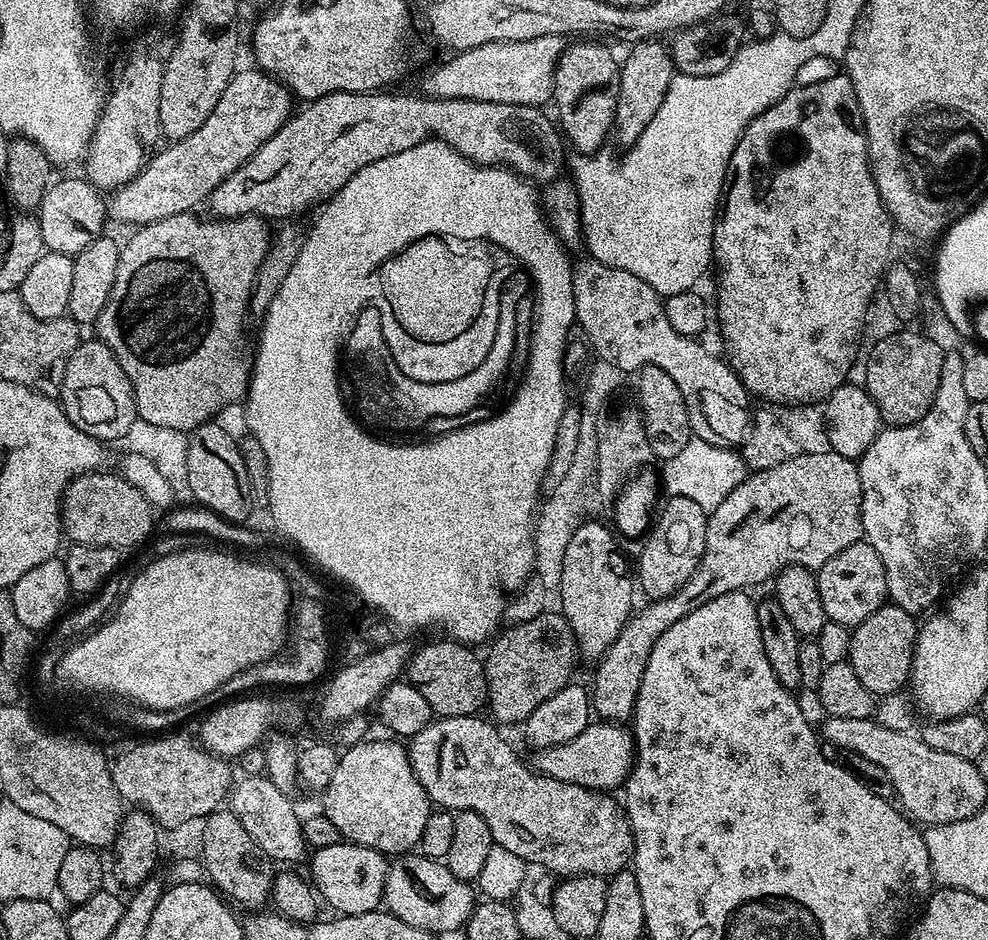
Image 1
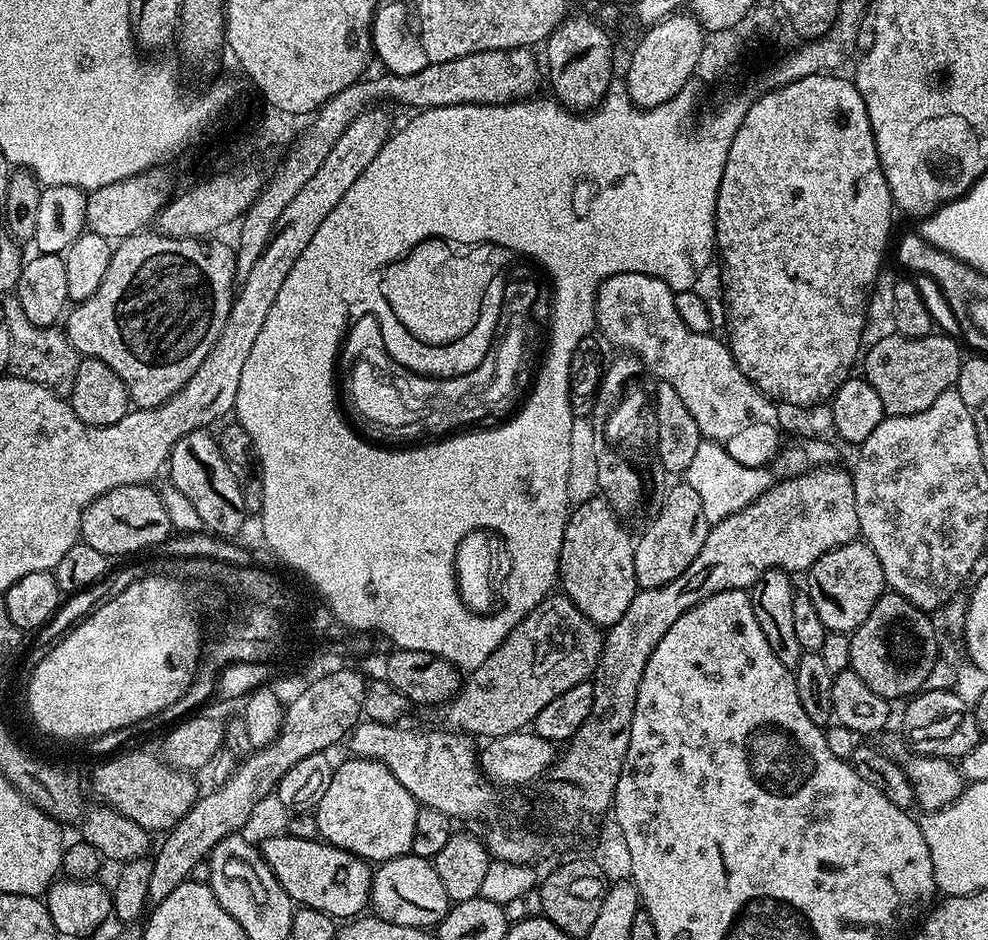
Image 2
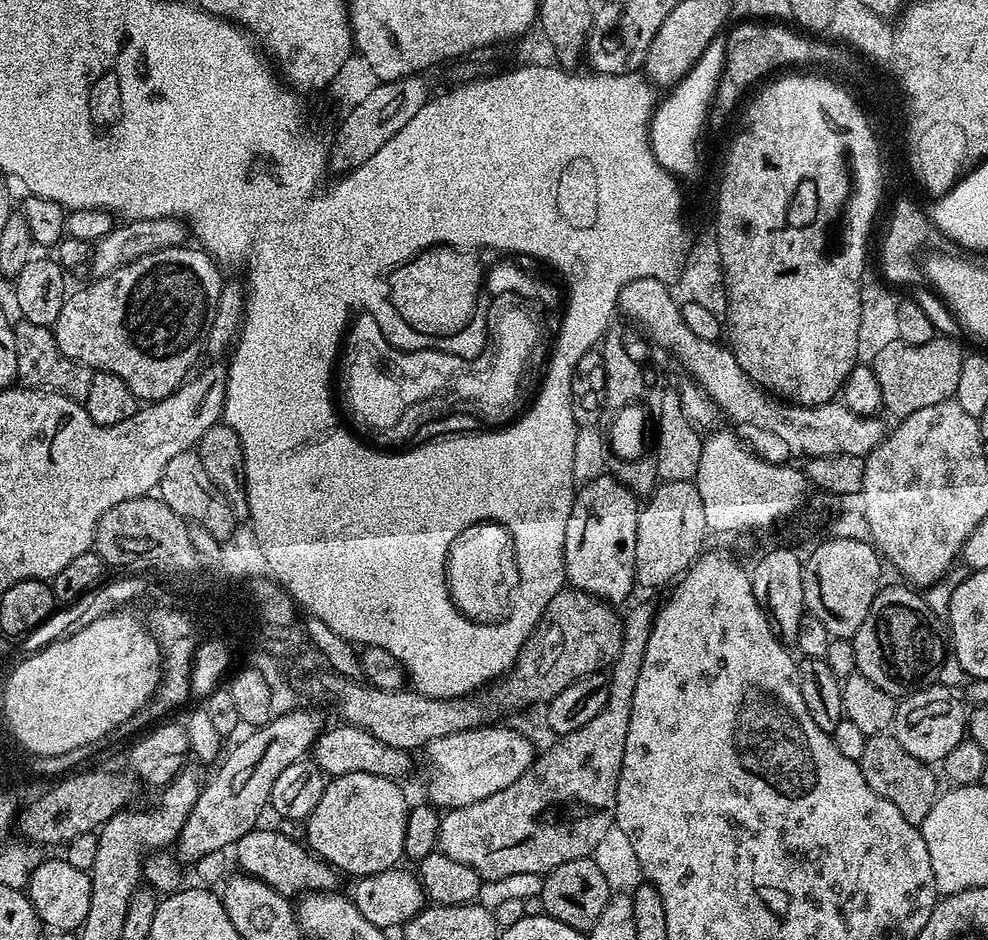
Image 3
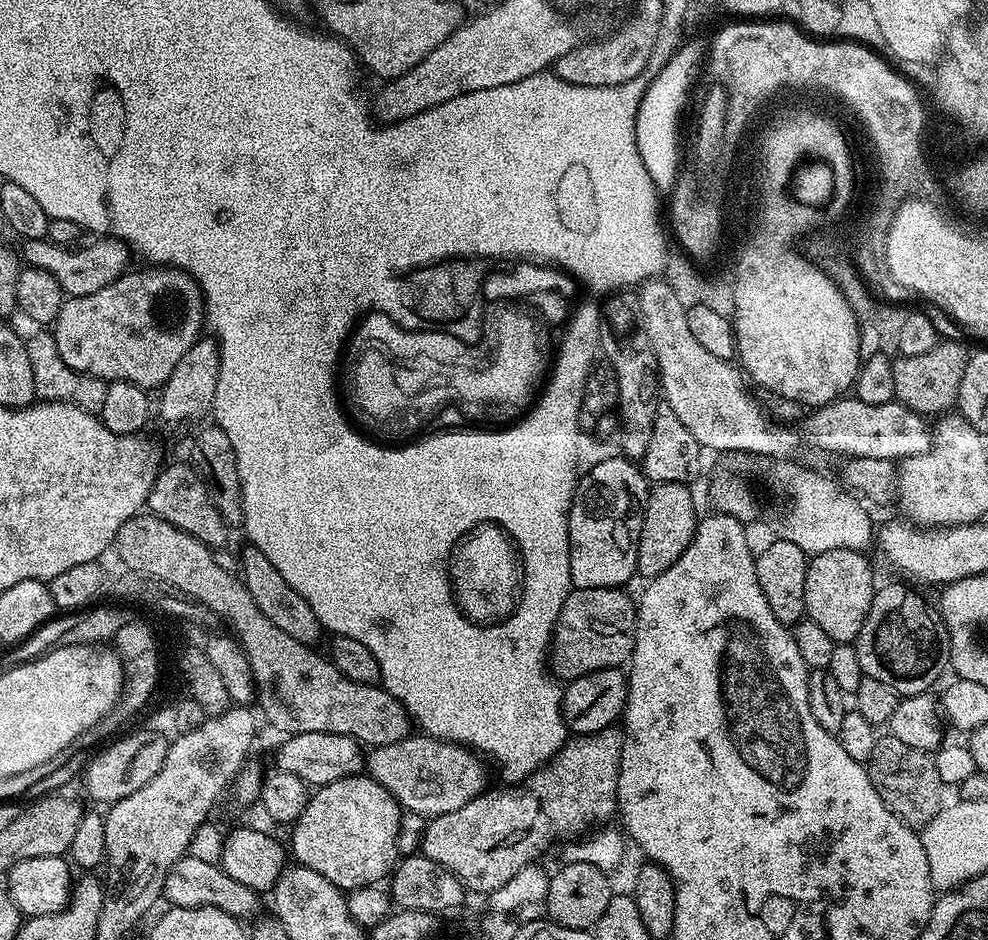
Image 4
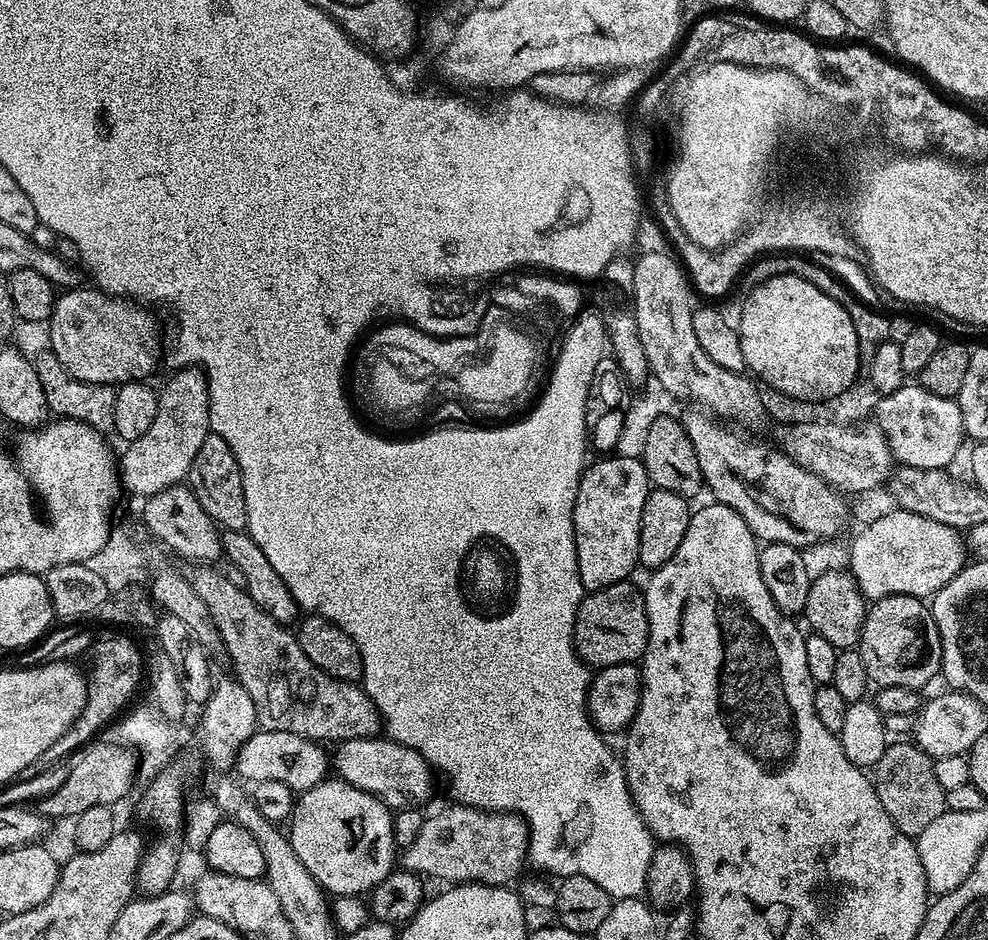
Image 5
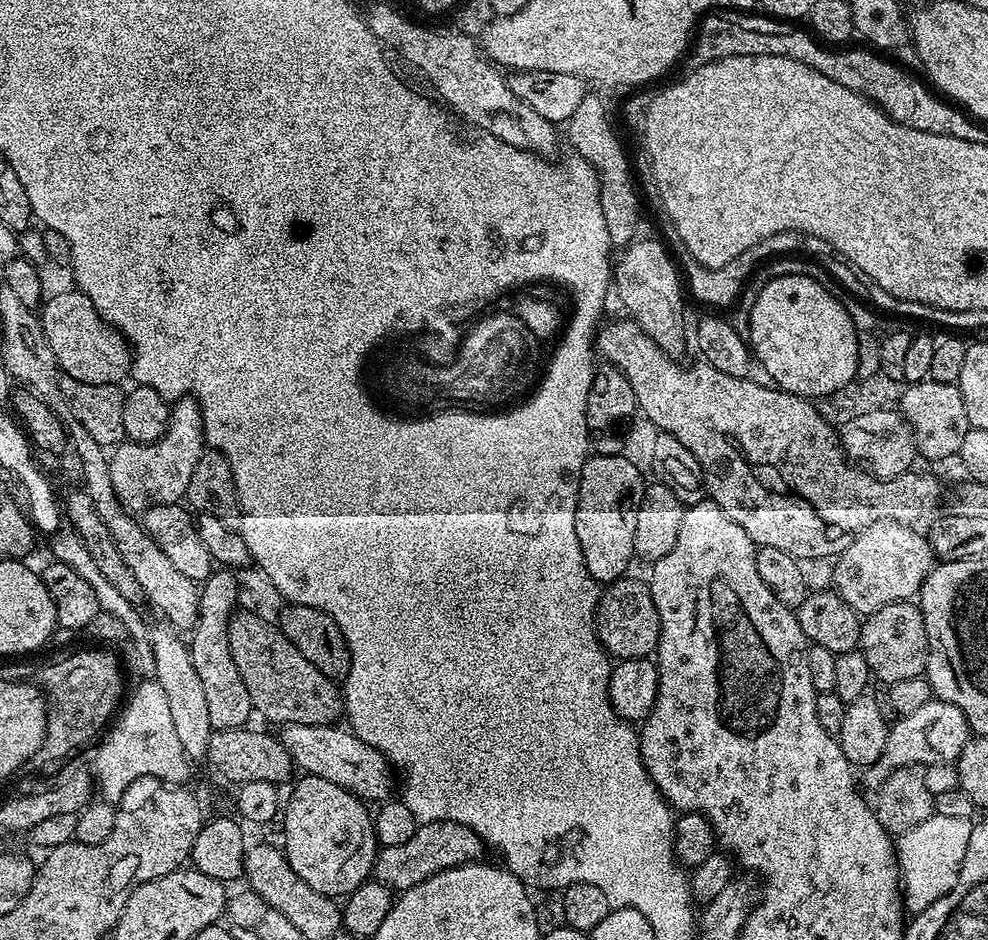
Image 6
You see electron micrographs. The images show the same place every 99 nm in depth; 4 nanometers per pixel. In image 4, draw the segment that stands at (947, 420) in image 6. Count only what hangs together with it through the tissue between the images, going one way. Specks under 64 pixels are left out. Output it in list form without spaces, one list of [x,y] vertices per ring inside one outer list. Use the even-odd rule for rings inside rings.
[[[843,396],[813,409],[809,416],[808,438],[828,454],[844,454],[846,458],[886,458],[896,462],[906,457],[921,456],[932,444],[929,423],[920,413],[909,410],[897,400],[870,406],[855,396]]]

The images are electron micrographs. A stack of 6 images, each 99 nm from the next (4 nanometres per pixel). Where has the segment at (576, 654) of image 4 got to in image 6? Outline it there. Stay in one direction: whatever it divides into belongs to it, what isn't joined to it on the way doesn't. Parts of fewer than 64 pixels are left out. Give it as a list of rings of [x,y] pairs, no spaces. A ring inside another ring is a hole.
[[[632,574],[613,580],[603,589],[596,608],[596,636],[609,657],[617,661],[643,660],[651,657],[658,646],[660,619],[647,583],[635,580]]]

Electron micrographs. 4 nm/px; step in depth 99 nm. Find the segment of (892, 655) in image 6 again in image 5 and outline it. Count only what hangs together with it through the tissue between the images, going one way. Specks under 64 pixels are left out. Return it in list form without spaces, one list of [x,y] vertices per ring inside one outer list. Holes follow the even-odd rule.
[[[887,596],[875,601],[864,613],[858,651],[866,662],[873,685],[906,686],[924,690],[932,679],[941,675],[942,642],[932,609],[918,596]]]

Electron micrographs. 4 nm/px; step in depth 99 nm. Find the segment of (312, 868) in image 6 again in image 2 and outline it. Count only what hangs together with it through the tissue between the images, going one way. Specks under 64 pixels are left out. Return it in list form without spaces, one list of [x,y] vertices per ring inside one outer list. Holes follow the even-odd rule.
[[[347,758],[335,765],[330,786],[314,809],[319,839],[369,862],[393,860],[411,853],[418,807],[410,790],[376,760]]]

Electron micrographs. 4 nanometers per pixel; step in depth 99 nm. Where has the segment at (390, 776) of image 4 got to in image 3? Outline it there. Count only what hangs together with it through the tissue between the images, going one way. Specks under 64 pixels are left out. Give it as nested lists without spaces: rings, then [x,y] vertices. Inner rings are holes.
[[[492,727],[468,728],[458,734],[446,734],[442,738],[434,738],[434,742],[426,745],[429,766],[427,803],[440,810],[470,806],[474,802],[482,802],[482,798],[490,798],[490,794],[498,794],[506,790],[506,786],[518,782],[518,778],[526,774],[526,770],[538,755],[537,749],[532,749],[531,742],[512,728]]]

